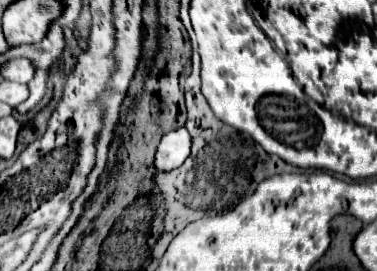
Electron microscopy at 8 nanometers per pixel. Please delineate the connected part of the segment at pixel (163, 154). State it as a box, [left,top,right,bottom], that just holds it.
[154,128,192,172]

